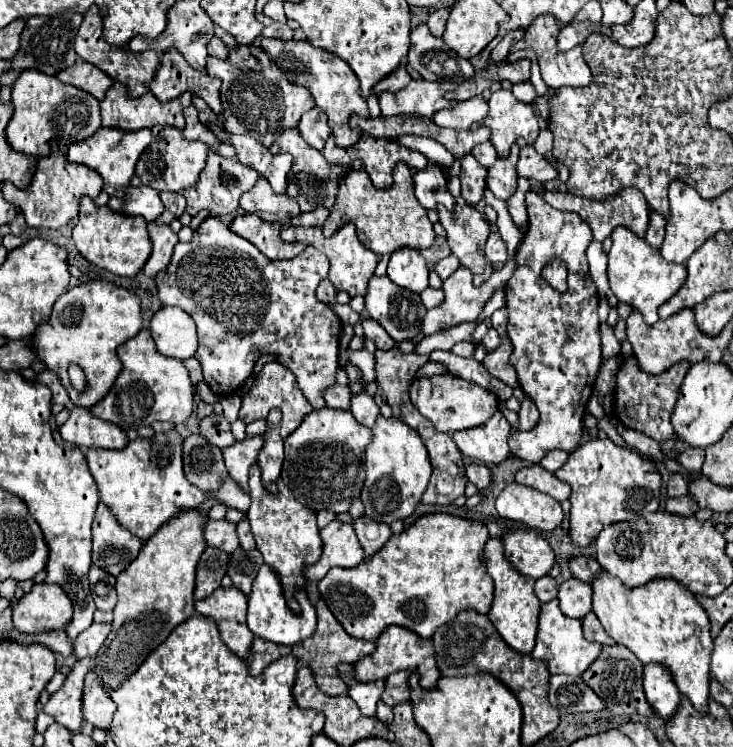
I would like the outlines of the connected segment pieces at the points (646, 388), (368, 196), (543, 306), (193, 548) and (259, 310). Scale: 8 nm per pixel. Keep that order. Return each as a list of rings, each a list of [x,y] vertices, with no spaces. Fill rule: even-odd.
[[[634,355],[622,357],[620,369],[618,369],[618,383],[616,383],[616,391],[614,391],[614,417],[622,425],[644,433],[658,443],[666,443],[666,441],[674,439],[676,433],[670,423],[670,415],[676,407],[676,399],[678,399],[678,391],[680,391],[678,387],[682,385],[682,379],[686,377],[688,367],[690,367],[688,361],[680,361],[680,363],[674,363],[670,369],[666,369],[660,375],[648,375],[638,367]]]
[[[402,161],[394,167],[394,183],[388,189],[374,187],[364,169],[348,171],[340,179],[334,209],[330,211],[330,217],[326,219],[326,223],[322,227],[324,235],[330,237],[344,223],[354,223],[362,245],[378,255],[384,255],[384,253],[390,255],[390,253],[398,251],[400,247],[428,249],[434,241],[434,229],[426,217],[426,209],[414,197],[410,167]]]
[[[528,191],[526,193],[526,207],[528,207],[528,231],[518,245],[518,251],[514,255],[516,271],[506,283],[506,309],[508,309],[508,337],[514,345],[510,363],[516,369],[518,383],[522,391],[536,403],[540,411],[540,421],[534,429],[528,432],[514,431],[509,437],[510,451],[530,463],[540,463],[540,459],[552,451],[552,449],[564,449],[572,451],[580,443],[582,437],[582,419],[586,413],[586,403],[592,395],[594,381],[598,377],[600,365],[602,365],[602,347],[600,347],[600,321],[598,321],[598,291],[594,283],[588,277],[588,261],[586,261],[586,249],[592,243],[592,231],[586,221],[576,217],[576,213],[558,211],[552,209],[542,195]],[[562,259],[568,269],[568,291],[558,293],[542,279],[542,269],[554,261]]]
[[[196,509],[180,513],[176,521],[170,521],[160,533],[154,533],[144,543],[136,561],[116,577],[118,603],[114,607],[112,631],[94,657],[94,671],[106,687],[106,693],[120,687],[176,625],[194,615],[194,573],[196,563],[206,549],[202,535],[204,521],[208,521],[208,517]]]
[[[208,217],[194,231],[192,241],[174,249],[170,265],[156,275],[158,297],[162,305],[182,307],[198,327],[198,351],[196,359],[202,365],[204,381],[218,395],[236,391],[252,373],[254,363],[264,353],[274,353],[288,361],[288,369],[296,375],[298,387],[314,409],[324,407],[322,391],[334,385],[334,373],[338,369],[338,337],[342,321],[334,309],[316,299],[316,287],[328,277],[328,257],[310,245],[294,259],[272,261],[262,255],[250,241],[238,237],[218,217]]]

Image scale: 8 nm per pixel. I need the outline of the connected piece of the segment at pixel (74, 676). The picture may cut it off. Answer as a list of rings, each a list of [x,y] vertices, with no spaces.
[[[78,659],[66,677],[64,685],[50,695],[50,701],[44,705],[44,713],[52,715],[56,723],[64,725],[68,731],[76,731],[82,725],[82,685],[86,673],[92,669],[92,659]]]

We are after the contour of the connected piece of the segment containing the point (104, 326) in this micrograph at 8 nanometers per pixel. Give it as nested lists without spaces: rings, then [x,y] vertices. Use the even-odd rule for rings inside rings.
[[[92,279],[82,285],[70,287],[66,293],[58,297],[54,303],[52,315],[40,329],[36,331],[36,339],[32,339],[32,345],[36,349],[36,355],[40,361],[46,363],[50,371],[54,371],[74,405],[78,407],[94,407],[100,403],[114,381],[118,379],[118,373],[122,371],[122,363],[118,359],[118,347],[142,331],[142,307],[140,297],[124,287],[114,285],[112,281],[100,281]],[[78,363],[88,379],[88,389],[84,393],[78,393],[68,376],[68,365]]]

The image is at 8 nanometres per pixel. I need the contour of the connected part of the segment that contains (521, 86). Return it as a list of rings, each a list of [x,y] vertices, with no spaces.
[[[529,81],[514,84],[511,91],[519,101],[524,103],[531,103],[536,98],[535,89]]]

